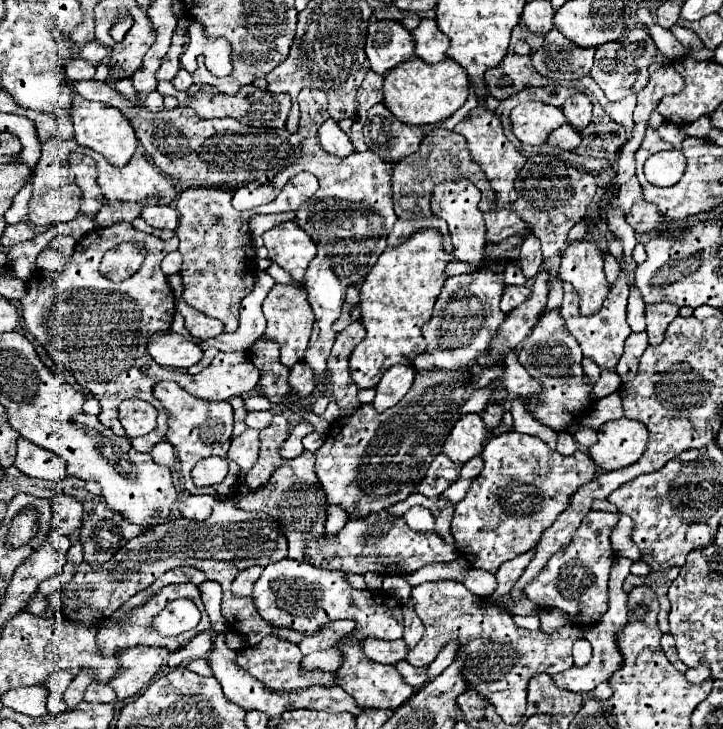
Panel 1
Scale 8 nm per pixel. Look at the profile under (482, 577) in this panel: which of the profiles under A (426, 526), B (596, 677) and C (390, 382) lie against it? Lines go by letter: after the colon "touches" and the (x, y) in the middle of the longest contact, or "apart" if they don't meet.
A: apart
B: apart
C: apart

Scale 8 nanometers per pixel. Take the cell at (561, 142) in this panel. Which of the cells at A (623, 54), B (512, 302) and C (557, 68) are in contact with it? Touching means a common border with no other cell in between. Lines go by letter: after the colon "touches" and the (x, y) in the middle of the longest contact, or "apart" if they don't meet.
A: apart
B: apart
C: apart

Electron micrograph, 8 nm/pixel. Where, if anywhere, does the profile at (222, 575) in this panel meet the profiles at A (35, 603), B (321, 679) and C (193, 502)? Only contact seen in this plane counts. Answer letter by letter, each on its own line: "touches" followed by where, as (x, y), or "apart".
A: touches (50, 606)
B: touches (276, 635)
C: touches (200, 520)

